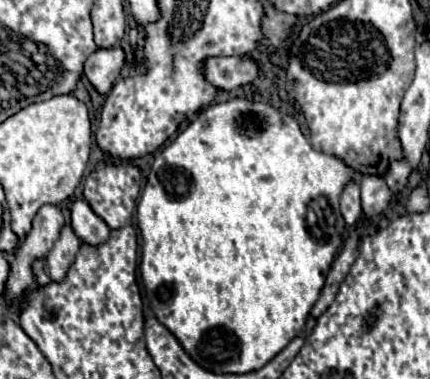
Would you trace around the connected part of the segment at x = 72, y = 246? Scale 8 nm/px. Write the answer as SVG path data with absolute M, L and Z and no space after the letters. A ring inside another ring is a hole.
M63 227L59 241L55 243L55 247L49 253L47 259L47 267L49 267L49 275L55 283L61 283L69 271L69 267L75 261L75 255L79 253L81 241L75 237L71 227Z

